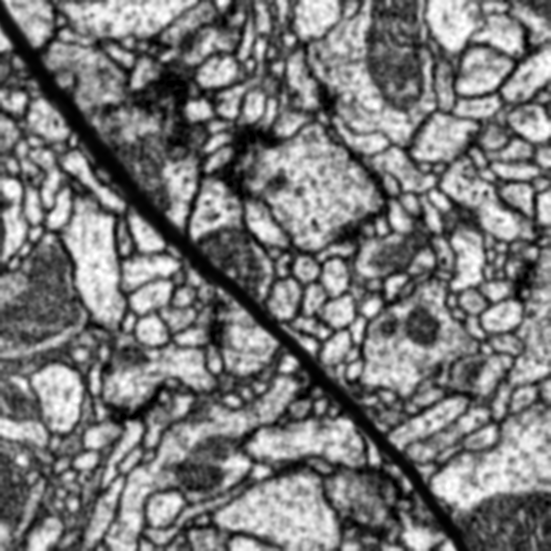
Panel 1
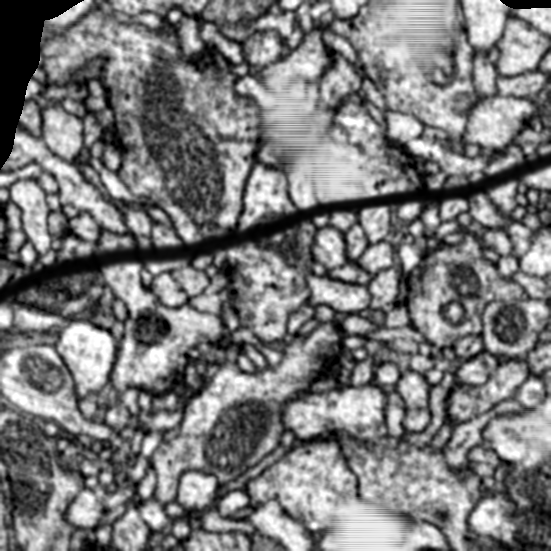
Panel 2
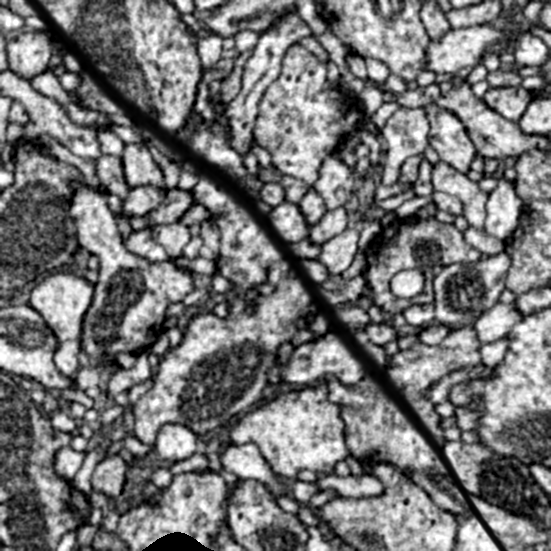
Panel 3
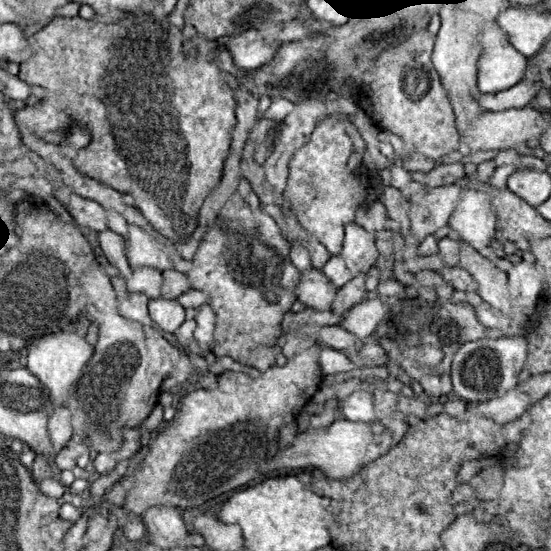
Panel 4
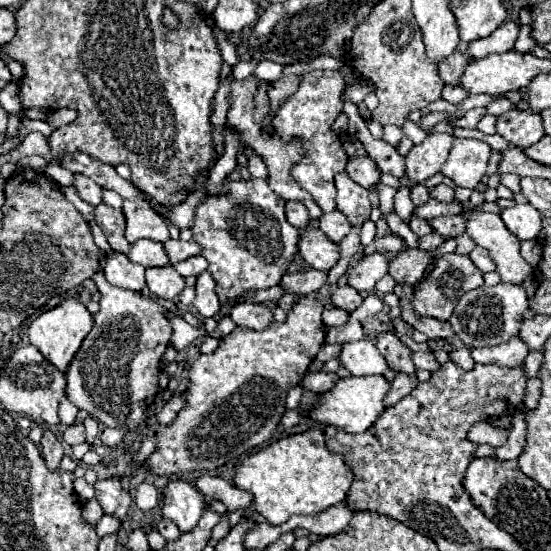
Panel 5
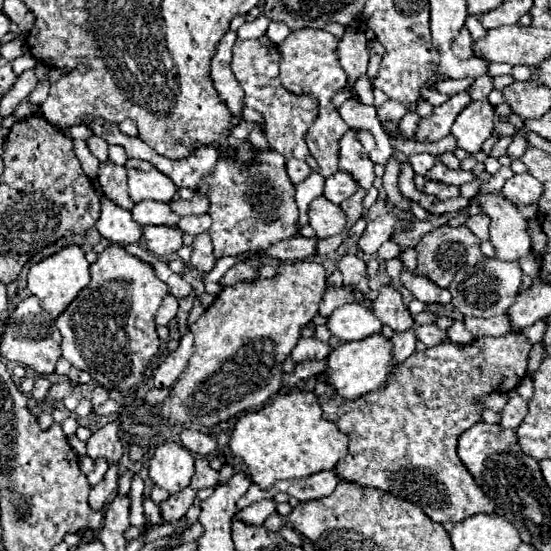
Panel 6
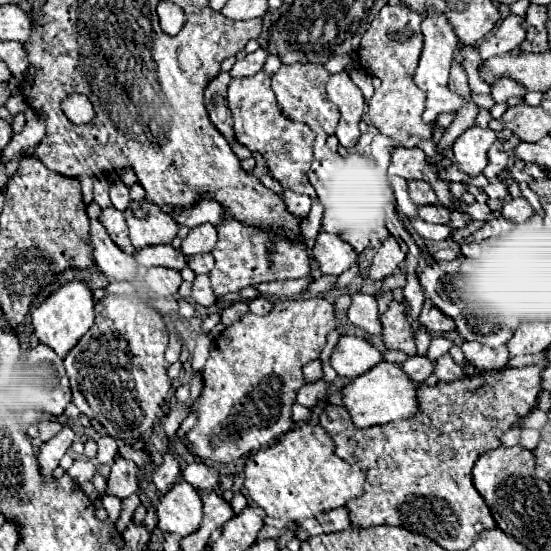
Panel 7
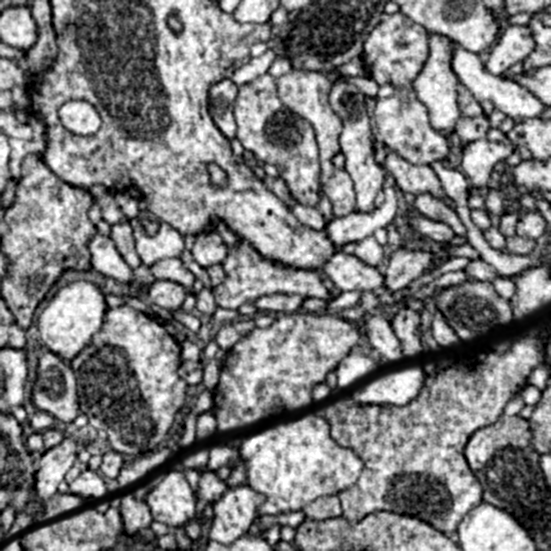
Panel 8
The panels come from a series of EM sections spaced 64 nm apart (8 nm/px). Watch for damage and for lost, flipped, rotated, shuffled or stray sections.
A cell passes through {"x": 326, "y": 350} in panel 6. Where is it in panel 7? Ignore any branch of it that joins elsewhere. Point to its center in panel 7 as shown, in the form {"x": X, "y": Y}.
{"x": 310, "y": 395}

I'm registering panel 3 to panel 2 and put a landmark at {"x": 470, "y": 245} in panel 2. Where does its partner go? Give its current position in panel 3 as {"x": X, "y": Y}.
{"x": 428, "y": 212}

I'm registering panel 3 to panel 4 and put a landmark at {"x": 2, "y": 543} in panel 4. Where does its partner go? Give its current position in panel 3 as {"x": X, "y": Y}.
{"x": 16, "y": 480}

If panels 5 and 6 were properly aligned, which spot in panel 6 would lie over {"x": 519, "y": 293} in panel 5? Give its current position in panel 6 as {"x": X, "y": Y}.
{"x": 516, "y": 266}

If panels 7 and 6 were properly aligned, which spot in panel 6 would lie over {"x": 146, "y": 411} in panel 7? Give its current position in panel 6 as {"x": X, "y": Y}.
{"x": 139, "y": 368}

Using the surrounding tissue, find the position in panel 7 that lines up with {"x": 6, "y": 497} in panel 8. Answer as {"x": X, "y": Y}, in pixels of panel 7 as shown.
{"x": 1, "y": 487}

